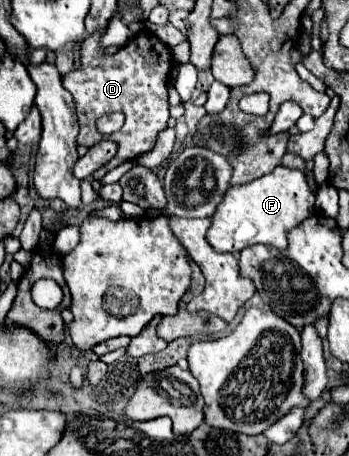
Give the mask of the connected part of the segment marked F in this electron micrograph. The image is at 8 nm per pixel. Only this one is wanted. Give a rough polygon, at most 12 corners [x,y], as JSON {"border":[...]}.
{"border":[[276,167],[228,189],[208,243],[284,249],[312,215],[304,173]]}

